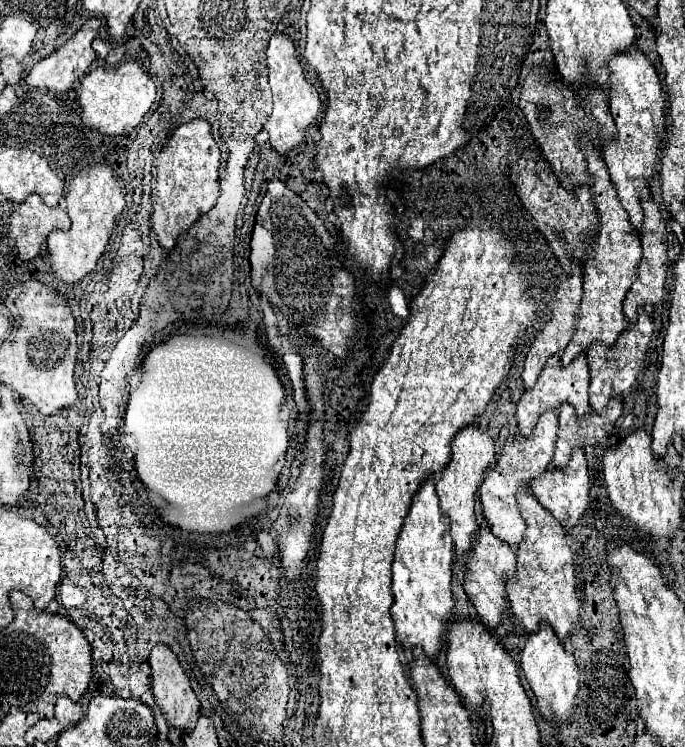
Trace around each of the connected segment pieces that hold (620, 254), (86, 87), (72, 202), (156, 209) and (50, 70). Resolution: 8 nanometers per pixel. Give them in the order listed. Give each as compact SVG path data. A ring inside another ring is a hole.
M581 139L581 147L585 149L587 161L589 161L589 175L593 177L591 193L593 201L599 211L599 233L593 243L593 257L589 259L585 267L585 277L583 277L583 299L579 307L579 323L573 339L563 351L561 363L569 365L579 353L585 353L591 343L601 343L605 347L611 347L617 337L623 333L627 327L627 319L623 313L623 301L629 291L629 287L637 281L637 267L641 259L641 243L637 231L631 227L627 211L619 203L619 197L615 193L615 187L609 179L607 167L601 159L601 155Z
M127 61L115 69L111 67L95 67L81 83L79 87L79 103L81 103L81 117L83 123L97 131L107 131L105 135L111 135L109 131L119 131L119 121L133 121L141 123L141 119L147 115L155 101L155 83L147 75L147 71L135 61Z
M97 163L93 167L85 167L69 181L69 187L65 191L65 199L67 199L67 213L71 217L71 227L67 231L55 229L47 237L47 247L49 247L49 257L51 257L51 273L55 273L59 277L59 281L63 283L63 291L65 291L65 287L71 289L69 285L75 285L87 273L91 273L95 269L95 265L97 265L97 259L105 251L105 245L107 245L109 233L111 233L113 205L121 205L121 193L125 193L123 183L119 187L113 181L115 181L115 167L111 167L107 163Z
M193 119L169 137L167 147L157 157L157 193L153 199L153 231L165 249L173 249L177 237L193 225L201 213L209 211L219 197L219 147L205 119Z
M85 11L85 17L87 17L87 21L77 29L77 33L71 35L71 39L67 39L61 47L57 47L47 57L43 57L43 61L37 61L31 67L31 71L25 75L25 81L29 81L31 87L45 87L45 89L53 89L53 91L65 91L65 89L69 89L65 85L71 85L75 79L85 75L87 67L97 57L93 47L91 47L91 41L97 37L99 27L101 27L101 17L95 17L95 15L87 13L87 11Z

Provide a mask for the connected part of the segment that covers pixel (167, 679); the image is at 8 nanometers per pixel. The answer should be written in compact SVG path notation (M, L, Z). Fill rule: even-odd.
M157 643L151 649L149 663L151 663L151 675L153 675L151 689L155 695L155 703L167 713L167 723L175 729L185 729L185 731L193 729L199 719L199 699L197 699L195 691L191 689L191 681L189 681L185 669L181 667L177 655L171 651L169 645Z

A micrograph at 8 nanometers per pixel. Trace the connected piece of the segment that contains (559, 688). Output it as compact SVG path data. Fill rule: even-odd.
M541 625L539 631L529 635L521 651L521 669L523 669L525 679L529 681L529 687L533 689L537 697L537 707L545 721L559 727L565 721L573 719L575 715L573 705L579 691L579 669L573 655L567 653L567 647L557 639L557 635L553 633L549 625Z

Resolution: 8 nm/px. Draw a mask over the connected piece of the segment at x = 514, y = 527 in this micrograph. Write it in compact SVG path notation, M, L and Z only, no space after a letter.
M547 411L537 421L533 435L529 439L517 439L513 445L503 447L497 465L493 467L493 471L487 473L485 481L479 487L483 515L485 521L489 523L491 533L513 549L517 549L525 537L525 521L521 519L517 507L517 491L521 491L521 487L529 489L529 483L541 477L549 469L555 451L555 439L557 439L557 411Z

